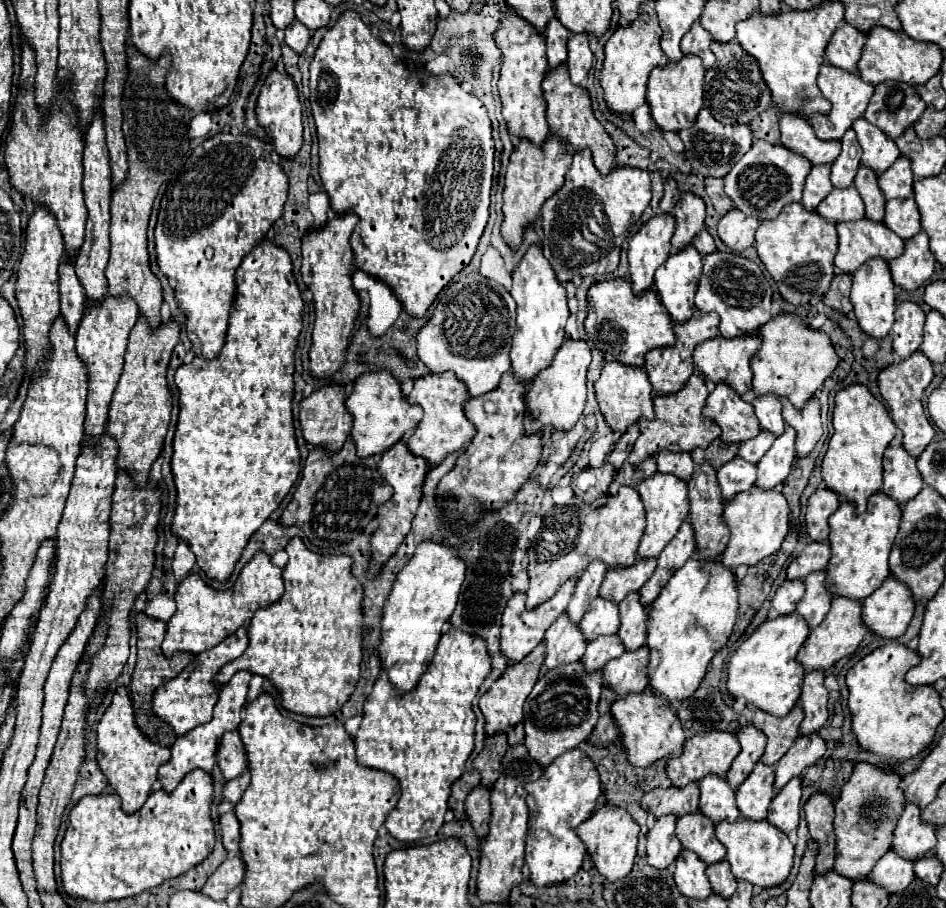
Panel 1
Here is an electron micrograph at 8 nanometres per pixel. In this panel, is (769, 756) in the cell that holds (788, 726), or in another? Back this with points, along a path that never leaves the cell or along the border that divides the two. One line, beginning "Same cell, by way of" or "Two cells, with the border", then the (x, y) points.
Same cell, by way of (776, 740)

